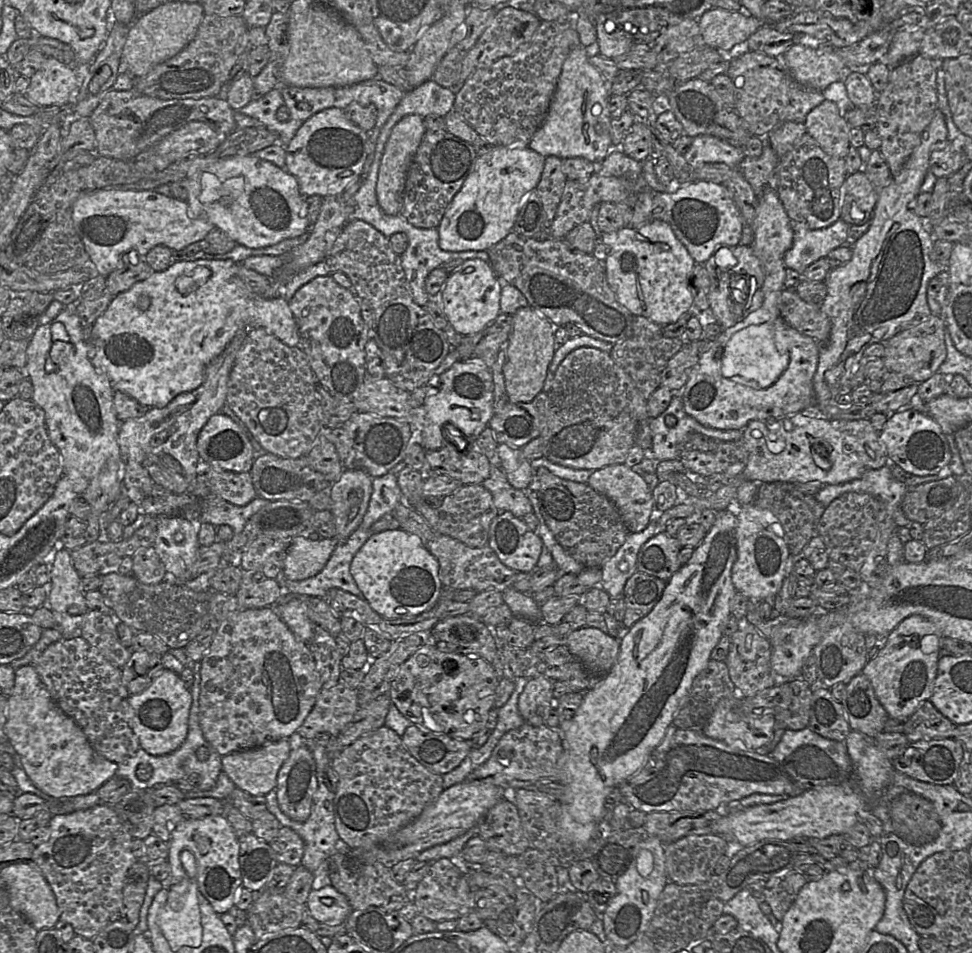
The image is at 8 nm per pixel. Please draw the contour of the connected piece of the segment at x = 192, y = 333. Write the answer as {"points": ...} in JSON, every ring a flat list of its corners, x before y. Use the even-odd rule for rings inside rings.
{"points":[[230,259,182,260,173,262,164,271,154,271,127,291,114,296,105,312,92,326,92,336,87,341,95,350,95,355,90,360,92,365,109,378,114,390,126,393,149,408,164,408,177,395,198,388,205,380,208,365,223,352,242,328,264,328,291,347,299,346,300,342,299,331,288,302,282,297,265,298,254,292,238,276,238,263],[200,266,210,270,209,278,187,294,180,293,176,288,177,278]]}

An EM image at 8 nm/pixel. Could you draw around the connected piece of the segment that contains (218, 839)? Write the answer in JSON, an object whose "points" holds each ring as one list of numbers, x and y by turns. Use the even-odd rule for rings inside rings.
{"points":[[208,815,202,818,185,818,172,831,169,844,168,862,170,873,162,881,163,887,169,887,189,878,182,863,182,852,189,851,193,854,197,869,198,888,211,904,214,911,224,914,235,909,236,898,242,887,242,875,239,863,239,837,233,827,223,815],[195,834,206,835,211,841,211,848,206,854,202,854,194,841]]}

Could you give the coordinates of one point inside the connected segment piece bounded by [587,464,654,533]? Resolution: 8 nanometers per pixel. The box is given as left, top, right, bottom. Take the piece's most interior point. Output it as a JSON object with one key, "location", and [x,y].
{"location":[627,489]}

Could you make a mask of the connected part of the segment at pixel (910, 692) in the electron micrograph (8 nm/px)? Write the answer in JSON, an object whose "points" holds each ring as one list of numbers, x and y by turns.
{"points":[[911,615,888,634,884,647,867,661,861,673,871,682,889,717,909,718,922,702,930,699,943,638,933,622,920,615]]}

